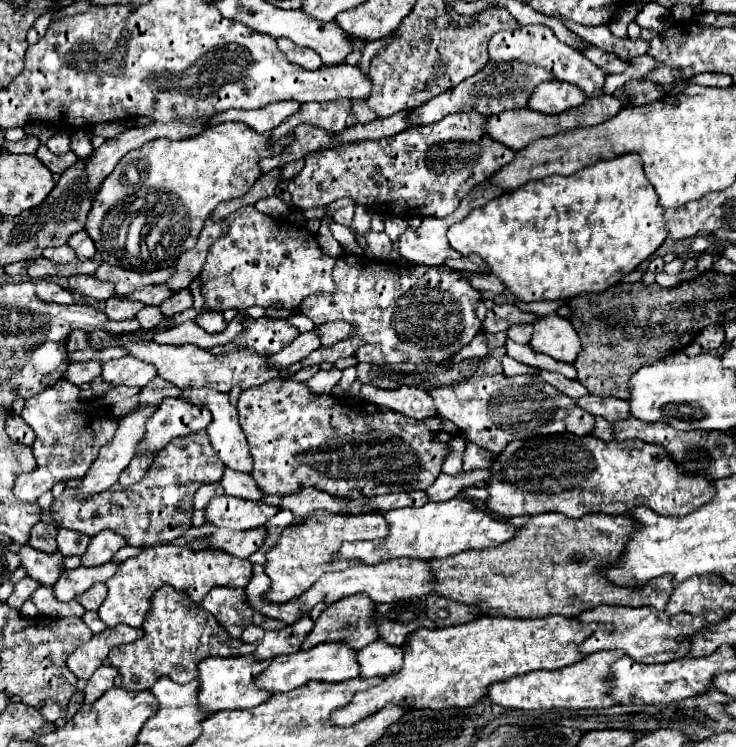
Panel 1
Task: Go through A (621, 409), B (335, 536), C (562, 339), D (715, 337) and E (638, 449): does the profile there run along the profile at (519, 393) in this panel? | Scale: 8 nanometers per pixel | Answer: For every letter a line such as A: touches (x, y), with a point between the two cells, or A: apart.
A: touches (583, 408)
B: apart
C: apart
D: apart
E: touches (549, 434)

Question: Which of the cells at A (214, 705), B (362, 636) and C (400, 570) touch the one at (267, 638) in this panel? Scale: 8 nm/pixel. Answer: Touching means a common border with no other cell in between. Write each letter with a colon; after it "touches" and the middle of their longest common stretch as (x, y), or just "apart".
A: touches (260, 659)
B: touches (313, 626)
C: touches (308, 613)

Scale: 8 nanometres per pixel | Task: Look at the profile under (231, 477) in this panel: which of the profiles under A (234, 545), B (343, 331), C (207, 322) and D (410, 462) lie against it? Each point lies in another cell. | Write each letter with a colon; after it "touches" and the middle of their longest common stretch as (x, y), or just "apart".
A: apart
B: apart
C: apart
D: touches (257, 484)

